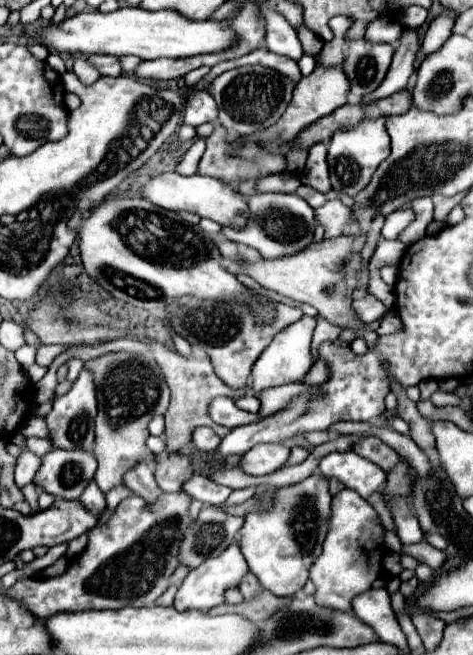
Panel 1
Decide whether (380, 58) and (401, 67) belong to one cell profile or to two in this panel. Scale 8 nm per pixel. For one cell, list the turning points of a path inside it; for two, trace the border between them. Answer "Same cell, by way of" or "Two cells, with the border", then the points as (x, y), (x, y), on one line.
Two cells, with the border (362, 99), (372, 93), (373, 90), (376, 90), (380, 83), (384, 81), (384, 77), (386, 77), (386, 73), (392, 64), (396, 45)

